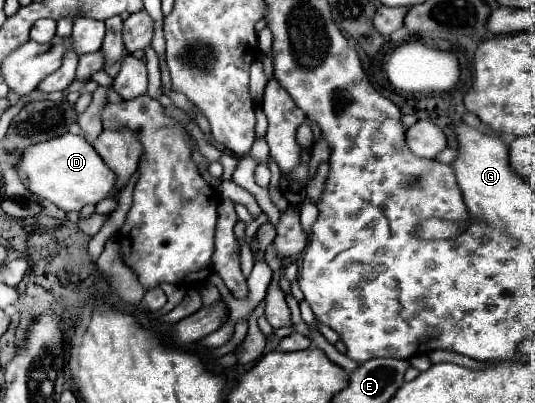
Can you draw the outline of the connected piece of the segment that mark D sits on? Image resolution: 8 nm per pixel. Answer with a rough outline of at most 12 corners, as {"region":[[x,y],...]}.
{"region":[[71,133],[27,147],[17,169],[63,211],[109,197],[115,173]]}

